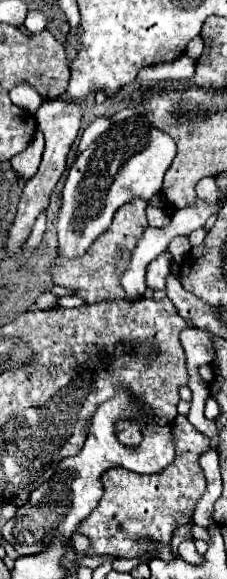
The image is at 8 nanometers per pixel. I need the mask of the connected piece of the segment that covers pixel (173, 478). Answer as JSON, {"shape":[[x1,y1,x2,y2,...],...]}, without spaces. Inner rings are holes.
{"shape":[[176,416,172,422,172,430,176,436,176,462,164,468,158,474,136,474,124,468,110,468,102,474,104,482,104,498,96,506,100,514,88,514,84,522,80,522,80,532,86,534,92,542,92,552,88,556,100,554,114,554,118,558,136,558,146,554,146,542,156,540,162,546,150,548,158,558,172,560,174,554,170,550,170,536,172,532,188,524,192,520,192,510,196,500,204,494,206,478,200,470,198,458,202,452,210,448,210,438,200,434,186,416],[144,538,146,542,138,542]]}

